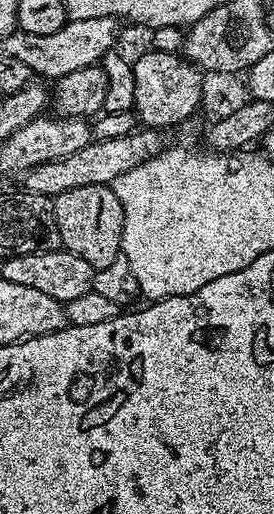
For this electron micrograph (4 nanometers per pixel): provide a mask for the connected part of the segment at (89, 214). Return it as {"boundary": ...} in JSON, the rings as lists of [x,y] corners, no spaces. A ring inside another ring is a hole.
{"boundary":[[[92,183],[60,192],[53,199],[53,212],[55,221],[59,225],[62,248],[83,257],[83,261],[87,261],[93,266],[94,272],[99,269],[107,269],[107,265],[111,265],[111,261],[115,261],[121,255],[121,234],[123,233],[125,210],[112,186]]]}

